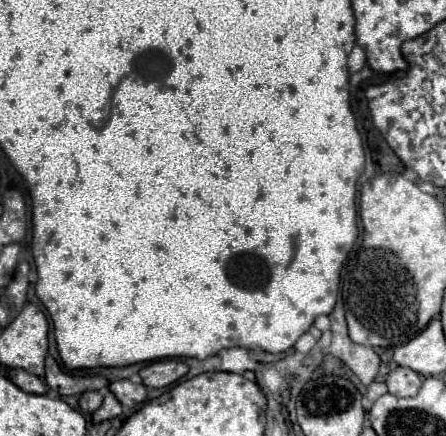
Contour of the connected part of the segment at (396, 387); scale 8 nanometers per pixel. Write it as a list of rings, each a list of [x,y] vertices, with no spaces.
[[[394,367],[386,377],[388,393],[396,397],[414,397],[422,385],[420,375],[410,367]]]

